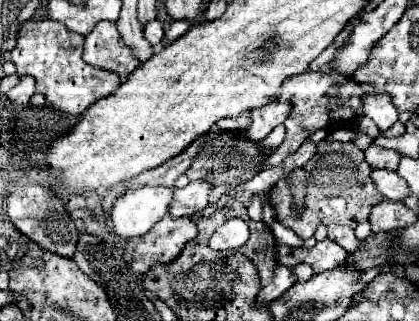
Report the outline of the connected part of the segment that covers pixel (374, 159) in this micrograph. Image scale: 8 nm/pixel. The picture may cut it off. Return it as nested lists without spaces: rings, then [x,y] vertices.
[[[370,145],[364,153],[366,153],[368,165],[378,167],[378,169],[390,169],[390,171],[396,171],[398,163],[402,159],[402,153],[398,153],[394,149],[384,149],[378,145]]]

